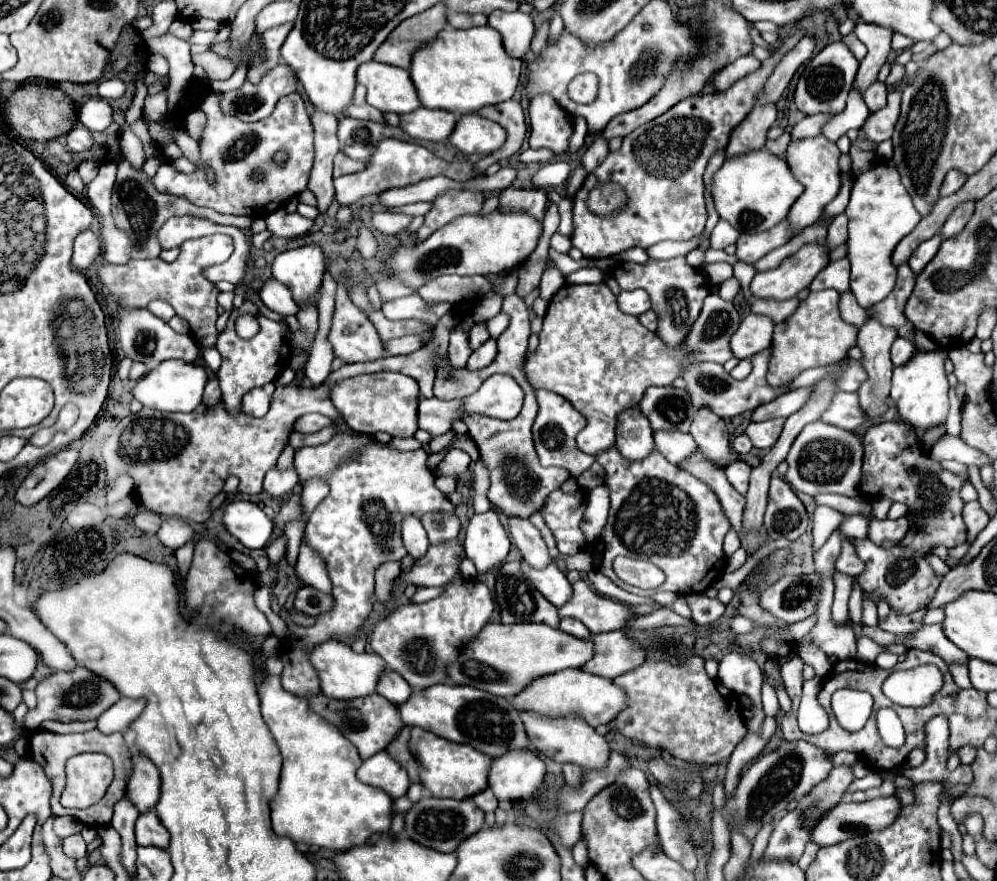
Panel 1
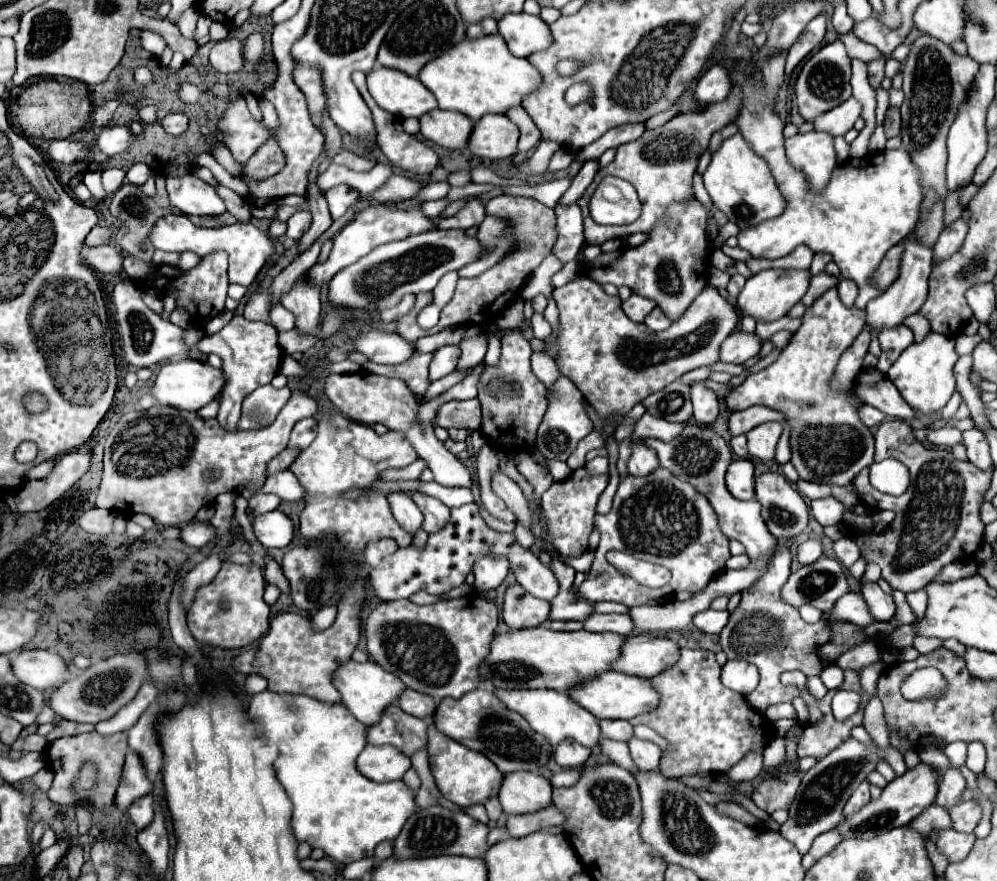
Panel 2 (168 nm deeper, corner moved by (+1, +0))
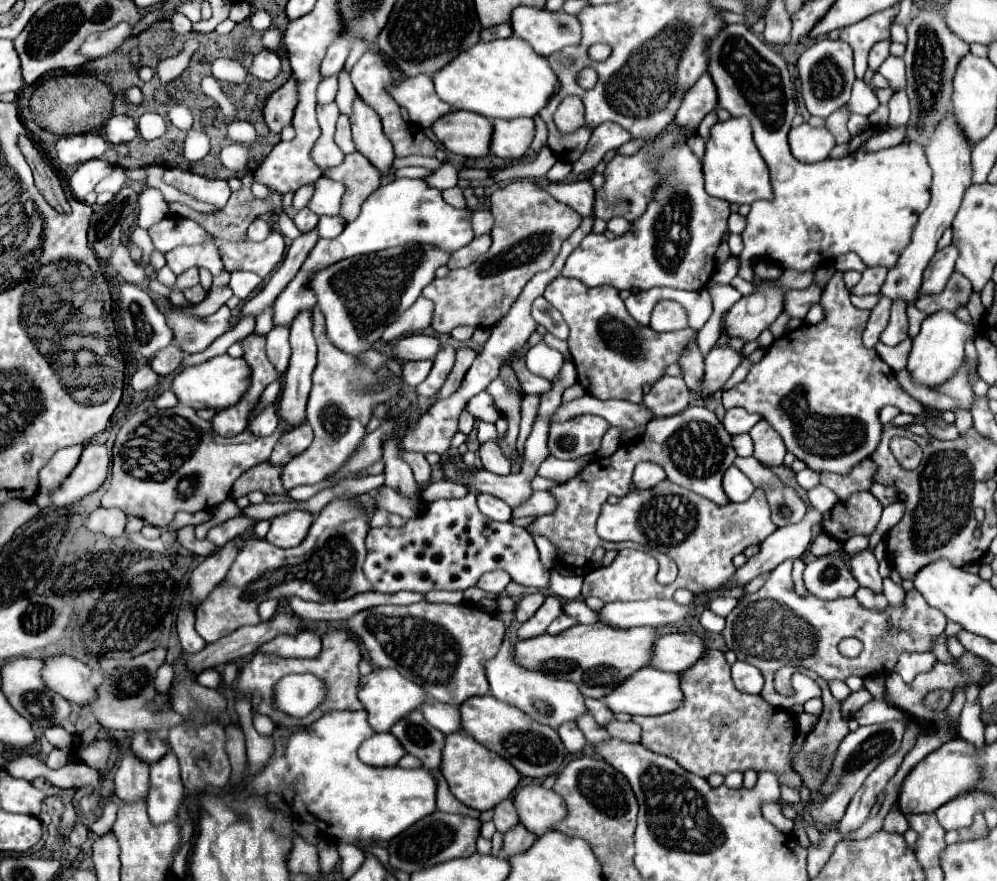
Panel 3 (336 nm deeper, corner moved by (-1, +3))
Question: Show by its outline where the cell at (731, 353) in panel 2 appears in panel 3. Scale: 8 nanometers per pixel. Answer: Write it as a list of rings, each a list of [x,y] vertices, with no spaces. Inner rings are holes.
[[[716,346],[706,356],[706,376],[700,394],[692,394],[692,398],[708,398],[730,378],[730,374],[740,366],[742,352],[732,350],[730,346]]]

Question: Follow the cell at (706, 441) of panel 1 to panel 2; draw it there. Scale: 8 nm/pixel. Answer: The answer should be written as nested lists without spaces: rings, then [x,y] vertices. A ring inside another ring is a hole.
[[[694,381],[690,385],[694,419],[700,425],[710,425],[718,417],[718,395],[704,385],[704,381]]]

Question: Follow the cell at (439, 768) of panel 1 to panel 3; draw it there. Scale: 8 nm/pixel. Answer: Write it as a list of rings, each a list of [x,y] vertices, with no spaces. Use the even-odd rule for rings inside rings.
[[[454,732],[454,734],[446,736],[440,772],[444,774],[444,778],[450,786],[450,792],[462,804],[476,808],[480,812],[492,810],[492,806],[496,806],[496,802],[502,802],[504,798],[508,798],[520,782],[520,774],[516,772],[516,768],[510,762],[506,762],[496,752],[484,748],[474,738],[470,738],[468,734],[462,734],[462,732]]]

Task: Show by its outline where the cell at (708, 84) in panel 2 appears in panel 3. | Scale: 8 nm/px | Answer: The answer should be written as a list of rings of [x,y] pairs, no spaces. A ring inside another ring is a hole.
[[[706,72],[692,88],[690,92],[684,96],[682,106],[678,108],[676,114],[676,122],[682,128],[690,128],[696,130],[696,126],[702,122],[702,118],[712,112],[718,104],[718,92],[716,86],[710,78],[710,74]]]

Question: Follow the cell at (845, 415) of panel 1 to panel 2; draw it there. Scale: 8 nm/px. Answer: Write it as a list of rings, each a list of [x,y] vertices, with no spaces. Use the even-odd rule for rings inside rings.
[[[862,405],[860,407],[860,419],[866,427],[878,427],[882,421],[886,421],[886,415],[870,405]]]

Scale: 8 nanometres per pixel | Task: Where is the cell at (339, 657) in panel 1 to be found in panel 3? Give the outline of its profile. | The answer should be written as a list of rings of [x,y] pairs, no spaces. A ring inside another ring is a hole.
[[[374,668],[368,676],[360,676],[358,700],[364,704],[364,710],[368,712],[370,726],[376,732],[388,732],[396,718],[404,718],[404,714],[416,710],[420,702],[424,702],[424,690],[420,690],[420,686],[416,686],[414,682],[408,682],[408,678],[404,678],[396,670]]]

